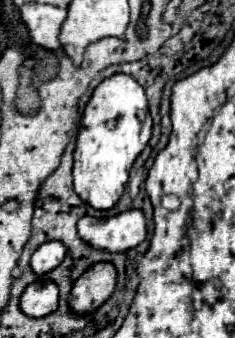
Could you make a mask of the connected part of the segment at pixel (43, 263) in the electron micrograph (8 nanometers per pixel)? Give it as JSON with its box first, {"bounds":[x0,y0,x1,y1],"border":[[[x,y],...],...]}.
{"bounds":[31,240,67,276],"border":[[[59,240],[45,242],[31,256],[31,268],[35,274],[43,276],[43,274],[51,272],[53,268],[57,268],[63,262],[65,254],[67,254],[67,248],[63,242],[59,242]]]}

